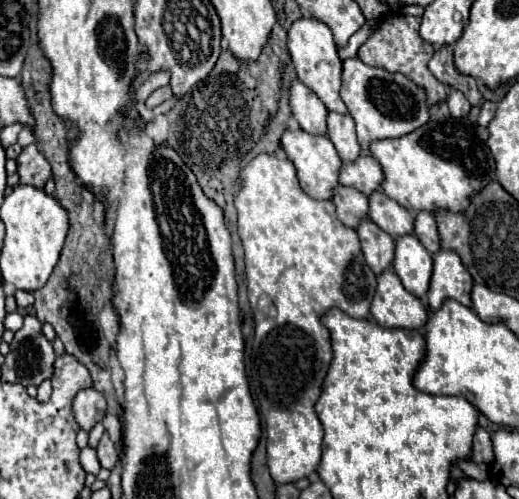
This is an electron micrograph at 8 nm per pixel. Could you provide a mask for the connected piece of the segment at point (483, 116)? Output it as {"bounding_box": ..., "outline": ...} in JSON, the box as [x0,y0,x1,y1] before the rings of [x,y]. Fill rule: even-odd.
{"bounding_box":[477,102,497,126],"outline":[[[483,102],[483,108],[481,108],[481,114],[479,114],[477,124],[479,126],[487,126],[495,118],[495,110],[497,110],[497,104],[495,102]]]}

